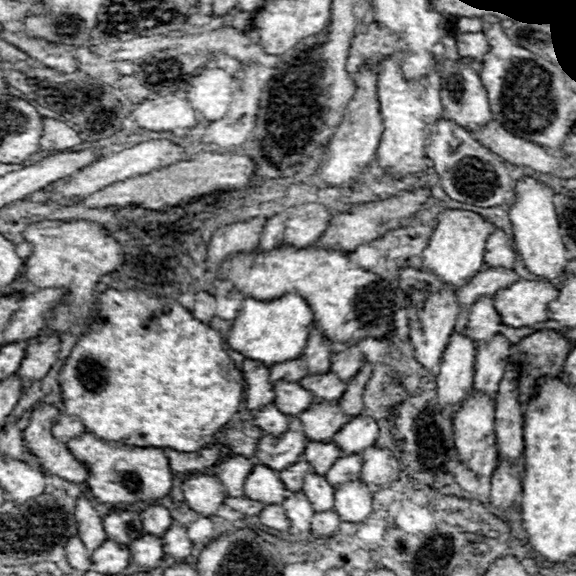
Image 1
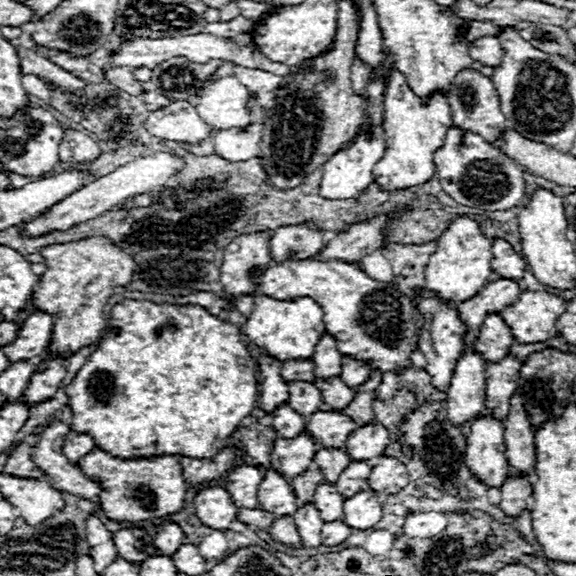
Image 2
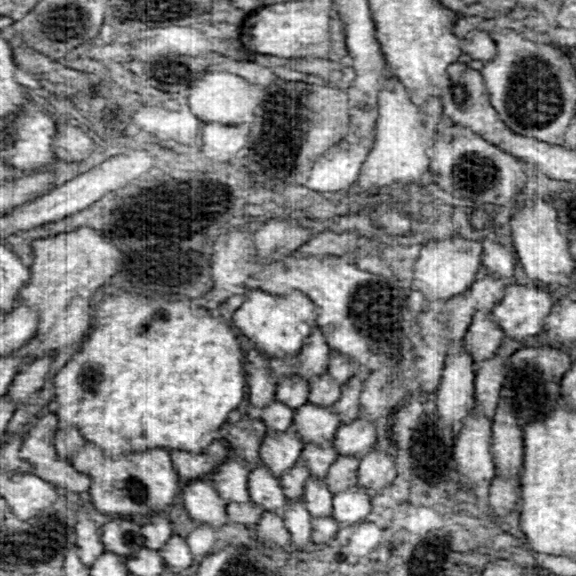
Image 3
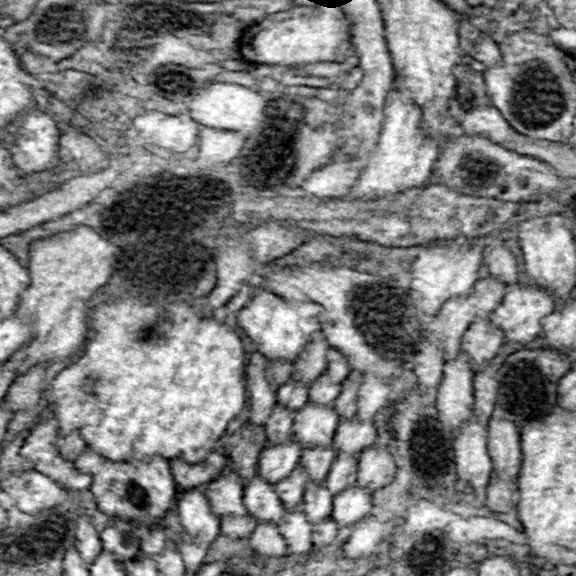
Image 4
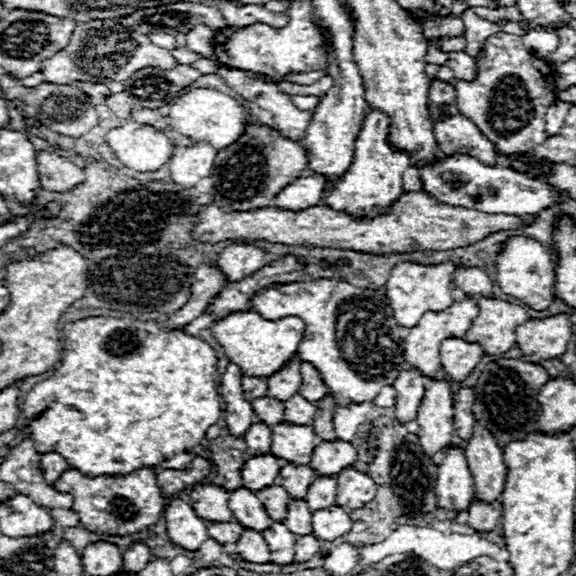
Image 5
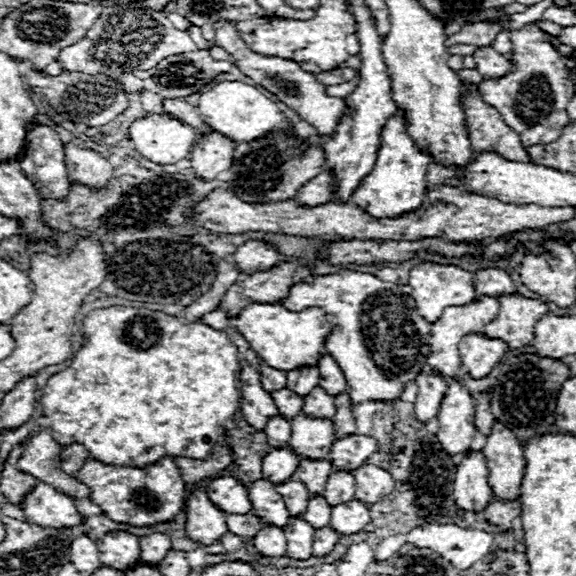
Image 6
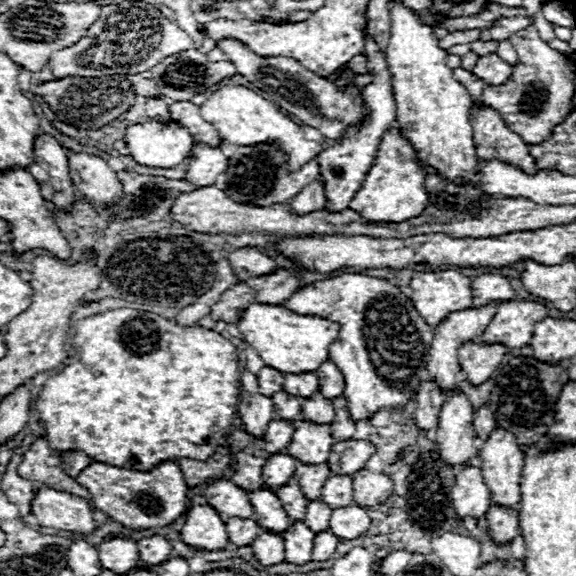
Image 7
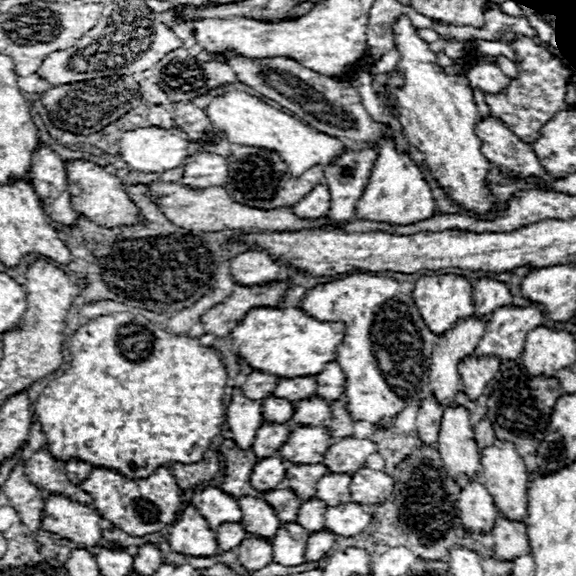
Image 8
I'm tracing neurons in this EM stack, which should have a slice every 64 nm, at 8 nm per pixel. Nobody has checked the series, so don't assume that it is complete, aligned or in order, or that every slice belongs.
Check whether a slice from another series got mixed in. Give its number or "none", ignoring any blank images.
none

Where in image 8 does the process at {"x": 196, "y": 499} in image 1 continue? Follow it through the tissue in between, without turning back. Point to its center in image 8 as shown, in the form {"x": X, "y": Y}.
{"x": 190, "y": 536}

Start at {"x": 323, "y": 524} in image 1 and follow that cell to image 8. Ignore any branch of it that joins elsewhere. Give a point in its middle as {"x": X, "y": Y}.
{"x": 322, "y": 542}

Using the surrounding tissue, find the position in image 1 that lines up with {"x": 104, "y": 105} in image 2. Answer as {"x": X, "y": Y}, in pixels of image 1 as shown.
{"x": 88, "y": 99}

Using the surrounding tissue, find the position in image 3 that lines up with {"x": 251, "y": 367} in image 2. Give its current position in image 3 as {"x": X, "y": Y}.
{"x": 240, "y": 358}

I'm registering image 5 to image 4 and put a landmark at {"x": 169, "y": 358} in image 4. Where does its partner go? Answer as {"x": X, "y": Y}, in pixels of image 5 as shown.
{"x": 144, "y": 364}

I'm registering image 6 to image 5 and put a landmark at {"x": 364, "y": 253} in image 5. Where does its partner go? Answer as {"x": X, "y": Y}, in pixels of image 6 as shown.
{"x": 387, "y": 244}

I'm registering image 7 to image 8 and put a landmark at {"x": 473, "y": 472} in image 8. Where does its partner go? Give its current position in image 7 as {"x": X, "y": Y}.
{"x": 469, "y": 468}

